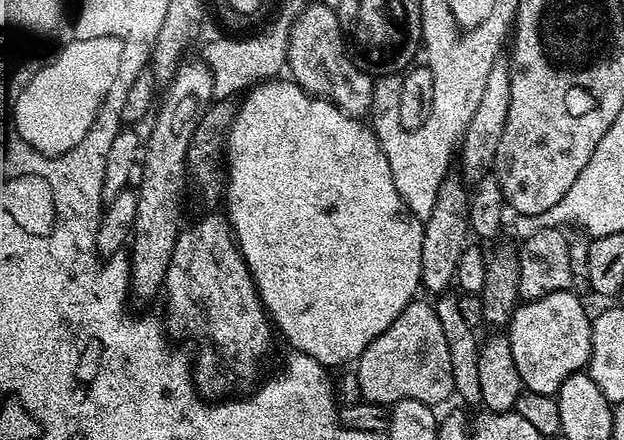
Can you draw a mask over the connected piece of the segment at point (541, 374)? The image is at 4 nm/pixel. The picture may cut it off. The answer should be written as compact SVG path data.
M563 289L557 293L540 297L536 301L524 301L517 304L514 315L506 326L510 351L514 351L514 367L518 367L518 375L523 388L529 393L554 395L567 377L581 372L592 360L590 313L584 310L583 303L574 294L575 292Z

